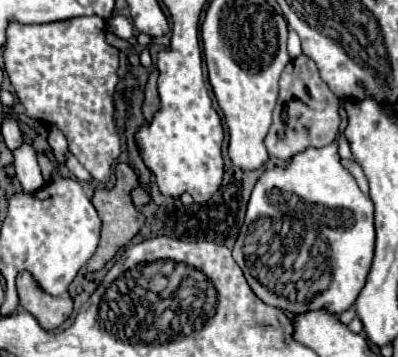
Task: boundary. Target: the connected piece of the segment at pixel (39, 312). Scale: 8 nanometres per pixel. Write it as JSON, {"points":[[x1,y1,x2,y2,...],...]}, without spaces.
{"points":[[27,271,17,275,17,295,19,307,31,313,39,321,39,325,47,331,61,327,73,311,73,299,69,295,63,297,47,295]]}

